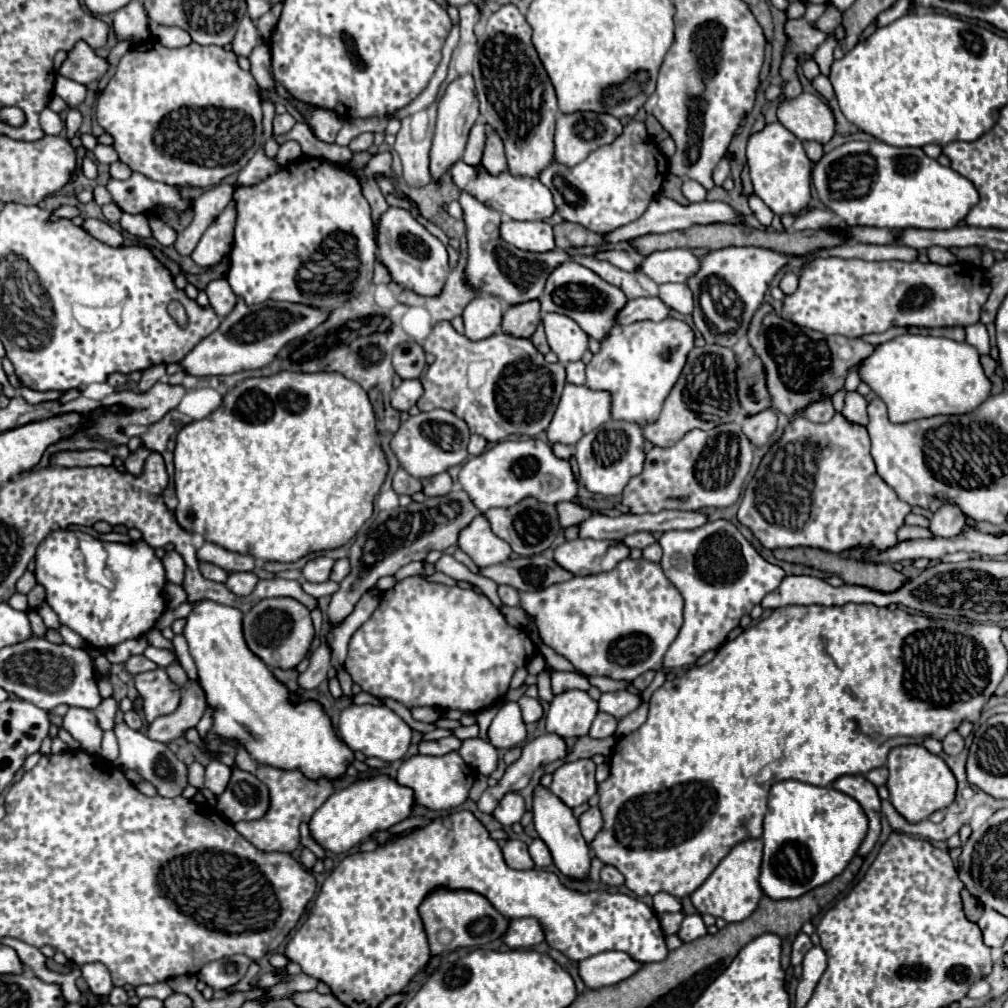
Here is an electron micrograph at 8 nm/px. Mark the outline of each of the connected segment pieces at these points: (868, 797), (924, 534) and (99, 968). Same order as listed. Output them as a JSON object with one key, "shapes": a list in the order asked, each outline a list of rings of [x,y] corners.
{"shapes":[[[[848,774],[848,776],[842,776],[836,782],[832,782],[832,788],[852,796],[854,800],[858,800],[858,804],[864,808],[864,812],[868,816],[868,822],[870,822],[868,824],[868,834],[858,848],[858,856],[866,858],[870,854],[870,850],[874,848],[874,844],[878,840],[878,834],[880,834],[880,798],[878,798],[876,786],[870,784],[860,774],[856,774],[856,776]]],[[[904,524],[904,526],[898,530],[898,538],[900,538],[900,540],[930,540],[930,538],[934,538],[934,534],[930,534],[928,528]]],[[[100,962],[82,964],[80,972],[82,972],[82,978],[86,980],[86,984],[90,986],[92,994],[96,994],[96,996],[108,996],[110,994],[112,978],[110,978],[110,972],[104,964],[100,964]]]]}

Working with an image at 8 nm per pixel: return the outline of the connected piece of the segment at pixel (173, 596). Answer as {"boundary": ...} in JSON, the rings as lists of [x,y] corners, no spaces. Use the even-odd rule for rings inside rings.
{"boundary":[[[166,582],[164,592],[166,595],[166,605],[168,608],[178,607],[187,601],[187,594],[182,586]]]}

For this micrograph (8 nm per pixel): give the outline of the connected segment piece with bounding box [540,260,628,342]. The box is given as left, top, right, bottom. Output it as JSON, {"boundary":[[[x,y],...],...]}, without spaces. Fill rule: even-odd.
{"boundary":[[[570,260],[570,264],[560,264],[548,278],[544,294],[540,298],[542,304],[542,312],[558,312],[564,314],[568,318],[572,318],[590,338],[602,342],[608,334],[608,330],[612,330],[618,322],[614,322],[614,314],[618,314],[618,310],[622,310],[622,306],[626,306],[628,298],[626,294],[604,282],[598,274],[594,274],[592,270],[584,268],[582,264],[576,264]]]}

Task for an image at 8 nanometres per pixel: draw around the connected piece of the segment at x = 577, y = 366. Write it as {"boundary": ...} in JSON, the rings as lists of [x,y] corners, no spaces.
{"boundary":[[[578,360],[578,362],[568,362],[566,364],[566,380],[572,382],[572,384],[584,384],[586,376],[584,376],[584,362]]]}

